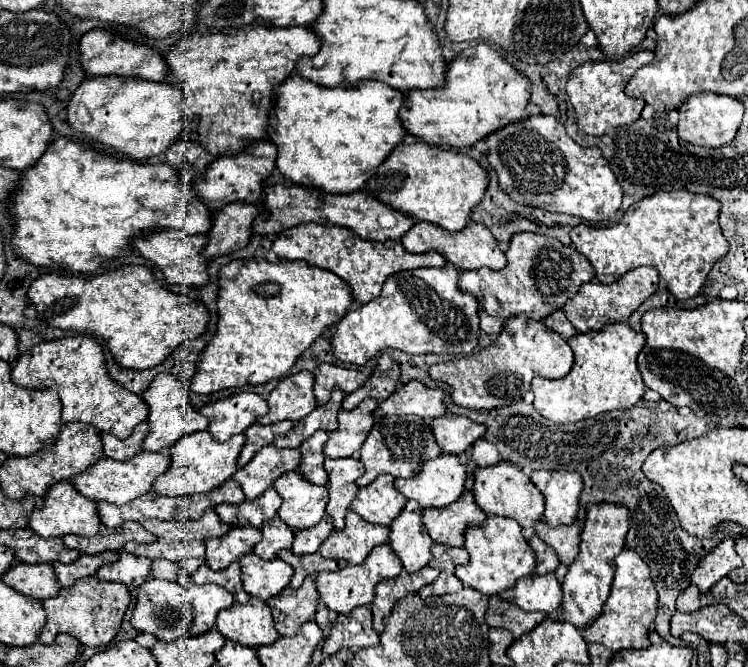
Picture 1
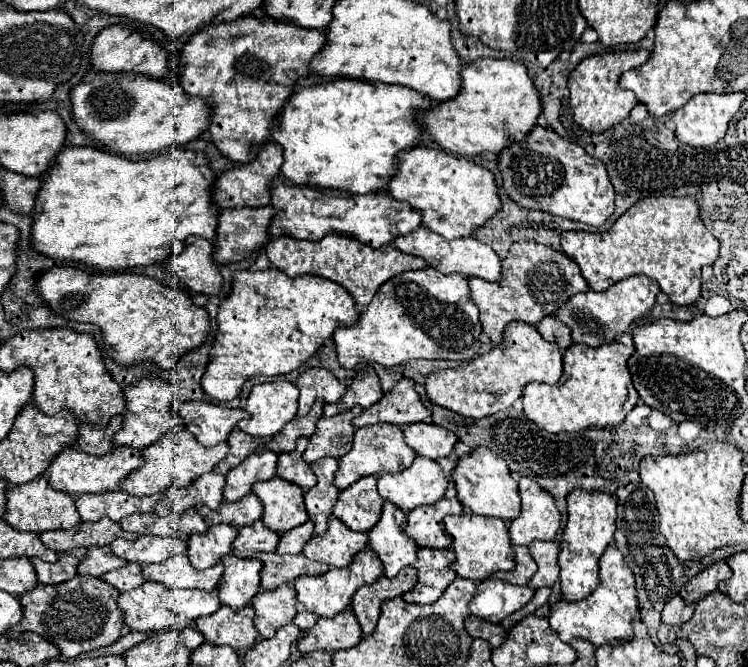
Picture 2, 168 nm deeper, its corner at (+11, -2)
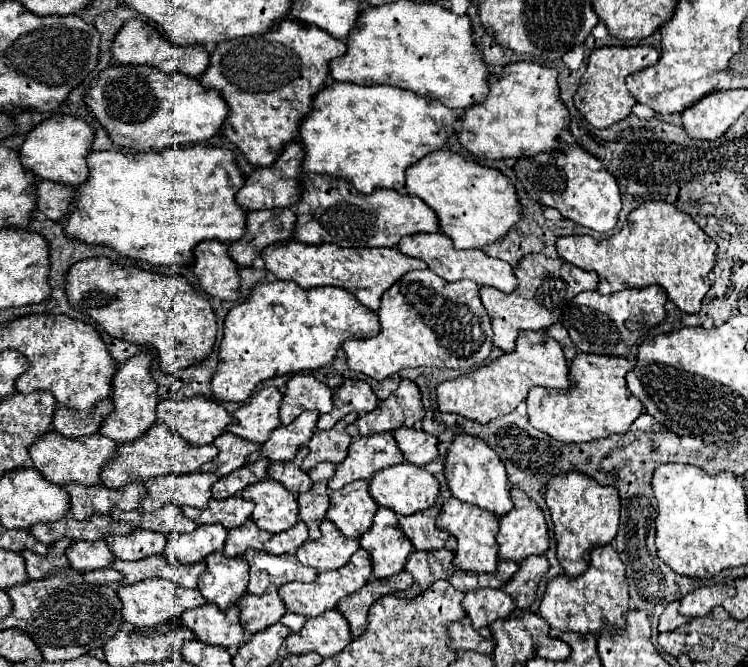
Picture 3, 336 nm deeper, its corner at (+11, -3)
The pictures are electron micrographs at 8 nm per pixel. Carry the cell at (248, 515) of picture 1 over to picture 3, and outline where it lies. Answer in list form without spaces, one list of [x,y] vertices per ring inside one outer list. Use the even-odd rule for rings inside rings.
[[[233,496],[225,500],[211,498],[209,504],[201,510],[199,524],[221,524],[227,530],[245,524],[253,514],[253,502],[243,500],[243,496]]]

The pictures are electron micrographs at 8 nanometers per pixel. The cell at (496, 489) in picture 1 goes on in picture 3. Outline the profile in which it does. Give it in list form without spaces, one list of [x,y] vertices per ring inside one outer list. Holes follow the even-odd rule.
[[[461,434],[453,440],[445,458],[445,478],[451,494],[461,502],[489,510],[495,516],[505,516],[505,512],[513,508],[513,500],[509,496],[511,486],[507,482],[505,464],[501,464],[499,456],[481,438]]]

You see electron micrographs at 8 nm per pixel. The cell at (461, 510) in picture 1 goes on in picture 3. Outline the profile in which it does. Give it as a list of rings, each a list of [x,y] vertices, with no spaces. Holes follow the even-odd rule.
[[[433,506],[429,510],[411,516],[399,516],[399,528],[413,542],[417,550],[439,550],[439,548],[455,550],[457,546],[455,538],[435,526],[439,512],[441,508]]]

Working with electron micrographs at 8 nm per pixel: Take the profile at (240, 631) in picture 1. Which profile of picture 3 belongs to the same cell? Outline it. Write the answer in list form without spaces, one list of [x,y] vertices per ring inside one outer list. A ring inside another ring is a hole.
[[[205,604],[201,608],[183,612],[181,618],[195,638],[205,644],[239,648],[245,642],[245,630],[239,622],[237,604],[231,604],[227,612],[221,612],[215,604]]]

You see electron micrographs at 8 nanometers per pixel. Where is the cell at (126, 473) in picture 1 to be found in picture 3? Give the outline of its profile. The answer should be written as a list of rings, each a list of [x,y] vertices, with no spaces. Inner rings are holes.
[[[47,432],[29,448],[33,468],[37,468],[49,482],[57,486],[67,486],[69,482],[77,482],[81,486],[97,486],[101,482],[103,466],[107,466],[107,460],[115,458],[115,452],[117,444],[101,434],[69,440],[59,436],[59,432]]]

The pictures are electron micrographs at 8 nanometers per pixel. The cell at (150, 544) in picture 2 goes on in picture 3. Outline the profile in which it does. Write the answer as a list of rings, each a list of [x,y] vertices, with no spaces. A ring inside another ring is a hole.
[[[133,530],[127,536],[105,536],[109,550],[121,560],[141,560],[153,554],[163,554],[165,536],[149,530]]]

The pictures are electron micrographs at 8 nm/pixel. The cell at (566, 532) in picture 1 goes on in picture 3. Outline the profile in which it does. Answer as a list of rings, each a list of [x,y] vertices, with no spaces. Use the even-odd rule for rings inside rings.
[[[527,556],[525,560],[521,560],[519,570],[513,574],[509,584],[503,586],[503,590],[509,592],[511,598],[515,598],[517,608],[527,608],[533,604],[539,584],[547,572],[549,562],[545,556]]]

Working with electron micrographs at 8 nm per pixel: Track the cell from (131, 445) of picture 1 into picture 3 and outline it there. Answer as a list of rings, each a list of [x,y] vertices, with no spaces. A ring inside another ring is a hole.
[[[101,400],[101,404],[97,404],[91,414],[77,412],[71,408],[57,408],[53,416],[53,428],[61,436],[69,436],[71,440],[81,436],[91,436],[99,432],[103,420],[111,414],[111,410],[113,410],[111,400]]]

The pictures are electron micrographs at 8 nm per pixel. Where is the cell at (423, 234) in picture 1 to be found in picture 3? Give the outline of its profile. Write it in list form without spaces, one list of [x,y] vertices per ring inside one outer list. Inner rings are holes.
[[[421,232],[421,234],[401,238],[397,248],[403,254],[411,256],[411,258],[419,258],[419,260],[427,262],[427,266],[447,282],[469,278],[469,280],[475,280],[481,286],[493,286],[493,288],[497,288],[501,292],[513,292],[515,286],[517,286],[517,280],[513,276],[513,268],[507,262],[501,262],[497,258],[487,256],[483,250],[457,250],[453,246],[453,242],[441,232],[437,232],[437,234]]]

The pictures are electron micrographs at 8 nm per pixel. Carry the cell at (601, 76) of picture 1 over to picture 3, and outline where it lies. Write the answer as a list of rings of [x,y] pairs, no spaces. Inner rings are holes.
[[[605,46],[593,50],[587,62],[587,70],[581,78],[579,90],[573,98],[575,108],[587,118],[589,124],[595,128],[609,128],[615,122],[623,120],[631,114],[631,108],[635,106],[635,98],[625,86],[625,78],[637,70],[643,70],[647,66],[653,66],[659,60],[659,52],[651,46]]]

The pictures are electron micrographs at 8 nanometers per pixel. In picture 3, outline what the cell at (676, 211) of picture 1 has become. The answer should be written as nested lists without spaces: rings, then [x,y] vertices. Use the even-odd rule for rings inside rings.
[[[643,202],[639,208],[635,208],[629,216],[625,226],[603,240],[595,240],[593,236],[561,236],[557,238],[557,252],[563,260],[583,268],[583,270],[593,270],[599,274],[599,286],[597,292],[601,294],[613,294],[625,288],[633,288],[633,286],[649,286],[649,284],[657,284],[661,286],[669,300],[675,302],[683,312],[695,314],[701,308],[701,300],[709,290],[709,272],[713,270],[715,264],[715,248],[717,244],[693,222],[693,218],[687,212],[681,212],[677,206],[669,204],[669,202]]]

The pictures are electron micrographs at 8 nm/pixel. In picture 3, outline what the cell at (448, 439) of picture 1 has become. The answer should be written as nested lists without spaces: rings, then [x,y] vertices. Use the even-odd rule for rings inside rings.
[[[397,428],[395,430],[397,446],[401,448],[405,460],[417,466],[425,466],[439,456],[439,440],[433,434],[423,432],[421,428]]]

